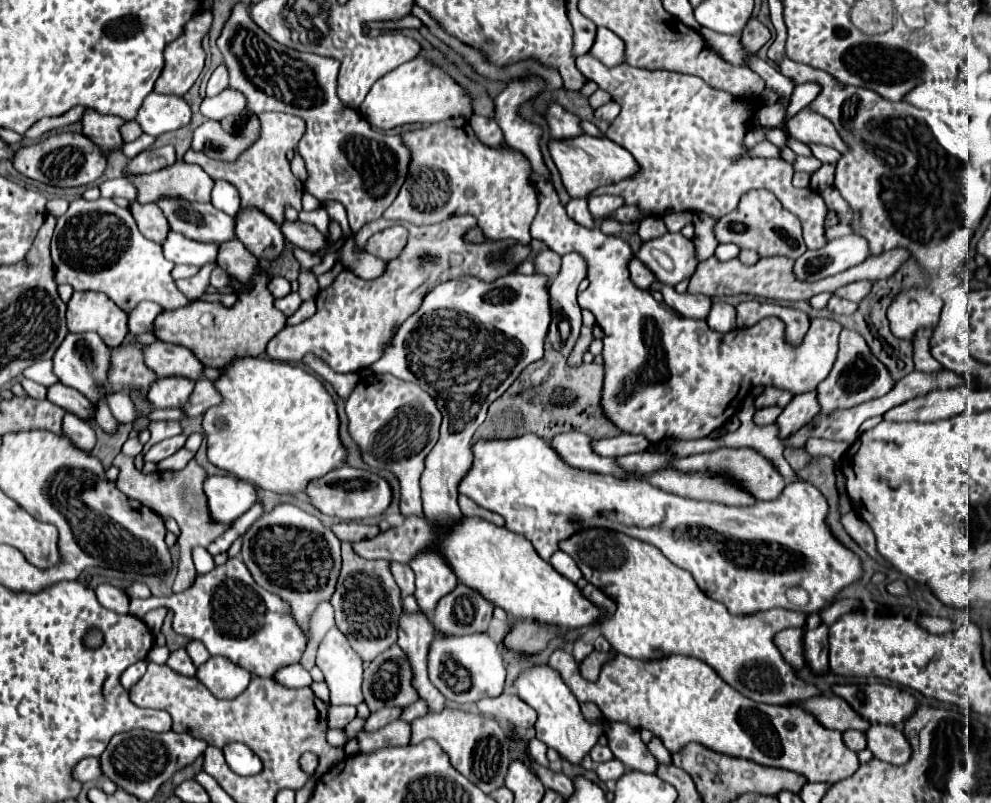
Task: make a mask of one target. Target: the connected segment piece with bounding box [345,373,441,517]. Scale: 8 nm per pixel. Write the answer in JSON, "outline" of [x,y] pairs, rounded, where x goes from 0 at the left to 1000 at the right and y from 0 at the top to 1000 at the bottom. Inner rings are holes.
{"outline":[[[388,465],[364,472],[352,492],[348,512],[352,519],[352,539],[362,552],[366,574],[378,587],[397,587],[405,601],[405,639],[409,644],[425,644],[423,594],[429,582],[429,569],[443,547],[445,529],[445,512],[439,497],[423,479]]]}

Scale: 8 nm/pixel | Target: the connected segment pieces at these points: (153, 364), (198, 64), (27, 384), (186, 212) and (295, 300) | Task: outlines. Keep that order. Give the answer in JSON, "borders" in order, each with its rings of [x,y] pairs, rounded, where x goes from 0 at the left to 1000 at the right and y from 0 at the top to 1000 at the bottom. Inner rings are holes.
{"borders":[[[[158,425],[146,435],[148,457],[152,457],[160,469],[189,469],[199,474],[205,465],[205,452],[193,442],[191,435]]],[[[203,14],[193,29],[189,29],[185,44],[166,61],[166,86],[156,103],[160,116],[187,118],[205,88],[207,64],[203,49],[211,39],[215,26],[213,14]]],[[[21,472],[21,479],[23,479],[23,482],[25,482],[25,487],[29,489],[29,494],[33,494],[33,497],[39,497],[39,499],[47,497],[47,482],[43,482],[43,479],[37,479],[37,477],[31,477],[29,472]]],[[[162,248],[158,253],[173,278],[173,288],[201,303],[225,305],[237,298],[237,273],[217,260],[213,253],[189,253],[183,248]]],[[[292,365],[292,367],[284,370],[284,372],[277,372],[275,380],[277,380],[282,387],[286,387],[288,392],[294,392],[294,390],[298,390],[298,387],[302,385],[302,380],[304,380],[304,370],[302,370],[300,365]]]]}

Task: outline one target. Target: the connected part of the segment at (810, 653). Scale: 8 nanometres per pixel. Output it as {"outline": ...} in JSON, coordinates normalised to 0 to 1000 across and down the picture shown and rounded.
{"outline":[[[828,776],[824,783],[814,786],[810,793],[810,801],[814,806],[814,826],[824,836],[832,836],[837,831],[835,818],[837,818],[837,781],[832,776]]]}

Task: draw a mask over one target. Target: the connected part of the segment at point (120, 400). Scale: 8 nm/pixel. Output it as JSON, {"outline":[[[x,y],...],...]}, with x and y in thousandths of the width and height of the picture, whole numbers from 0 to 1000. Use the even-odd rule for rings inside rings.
{"outline":[[[110,489],[106,492],[106,502],[112,509],[114,519],[120,522],[122,527],[132,527],[138,519],[134,499],[130,497],[128,489]]]}

